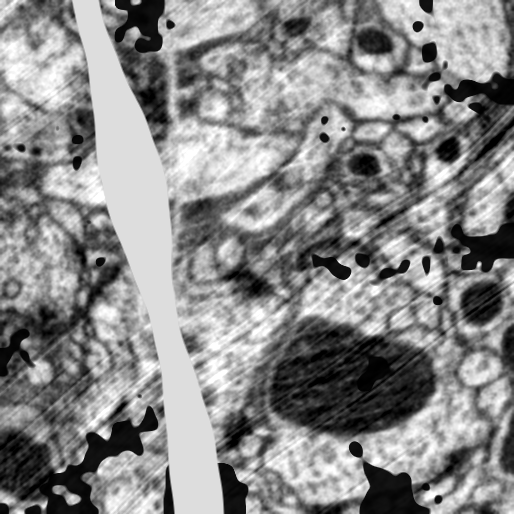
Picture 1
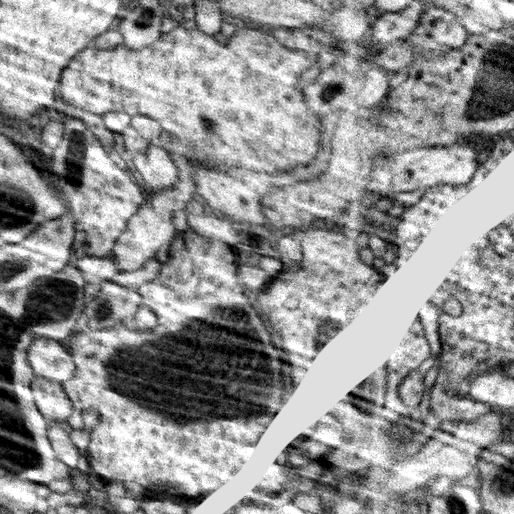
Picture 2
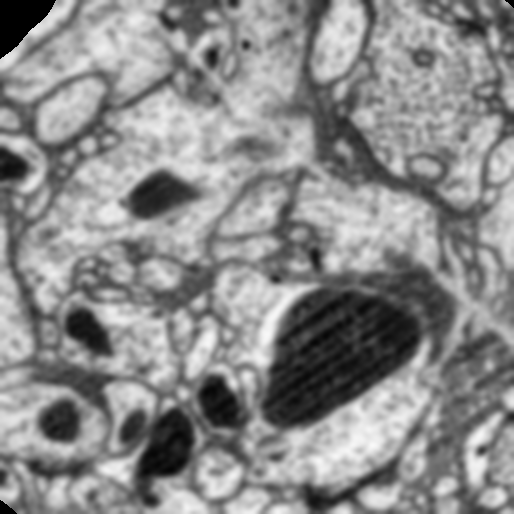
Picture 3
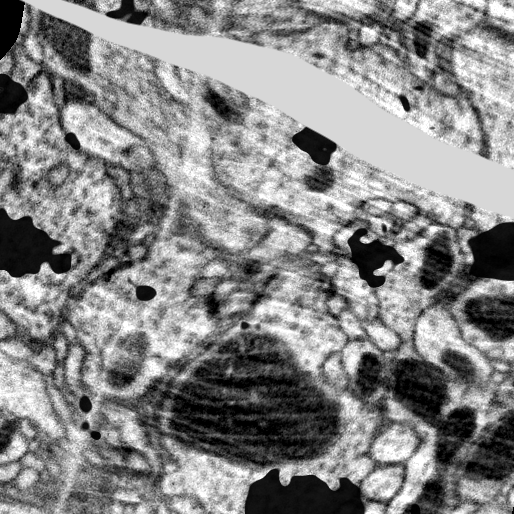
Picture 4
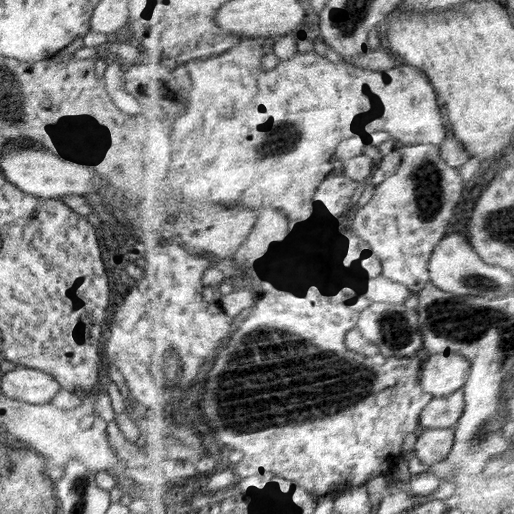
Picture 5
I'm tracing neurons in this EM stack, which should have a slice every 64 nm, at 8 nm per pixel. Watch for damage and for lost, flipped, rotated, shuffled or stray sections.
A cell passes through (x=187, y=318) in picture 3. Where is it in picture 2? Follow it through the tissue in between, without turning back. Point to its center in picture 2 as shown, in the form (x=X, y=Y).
(x=237, y=106)

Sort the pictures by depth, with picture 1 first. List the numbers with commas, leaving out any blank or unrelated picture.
1, 2, 4, 5, 3

